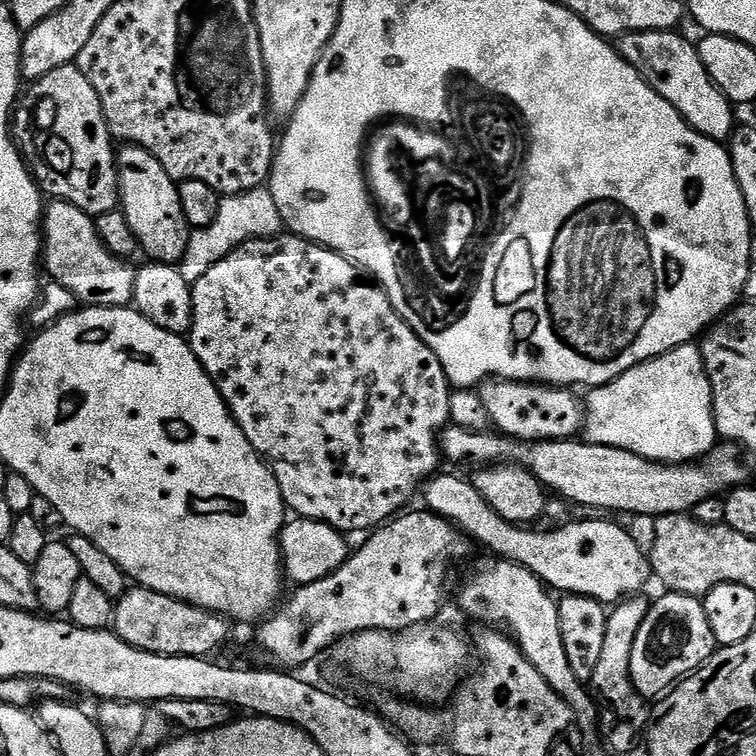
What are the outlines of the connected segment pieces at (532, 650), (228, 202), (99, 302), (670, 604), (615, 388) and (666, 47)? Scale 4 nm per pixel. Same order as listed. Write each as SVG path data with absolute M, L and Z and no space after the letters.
M507 562L492 563L496 564L474 573L465 582L460 592L461 610L470 619L477 620L480 626L495 626L506 630L507 635L515 640L522 654L534 666L534 670L546 678L550 690L554 690L554 694L561 696L570 706L575 727L580 727L584 732L595 729L598 724L598 704L585 681L574 675L570 661L566 658L566 646L562 646L562 630L553 593L536 575L522 566Z
M267 187L255 188L237 196L226 196L218 206L218 218L210 222L210 226L197 228L189 235L186 254L178 265L182 278L194 285L210 266L222 262L236 249L239 244L247 240L266 240L281 235L284 220L278 214L278 202L274 202L271 191Z
M53 199L42 217L42 268L55 283L66 286L84 306L127 308L134 301L137 269L120 260L98 238L93 217L66 200Z
M668 592L649 607L638 638L634 638L634 650L630 654L634 686L645 698L663 697L673 685L702 667L717 647L714 630L710 630L710 622L706 622L703 603L694 596Z
M695 343L683 344L644 364L626 370L616 380L587 393L583 431L594 444L630 450L658 464L687 465L708 455L718 443L716 419L712 413L712 383L704 369L704 359Z
M679 31L671 32L628 32L619 37L618 51L620 57L638 74L650 87L656 91L694 130L698 130L706 138L727 141L734 131L732 112L734 106L714 86L710 74L706 74L706 66L702 66L702 58L698 54L696 44L686 37L679 36Z

